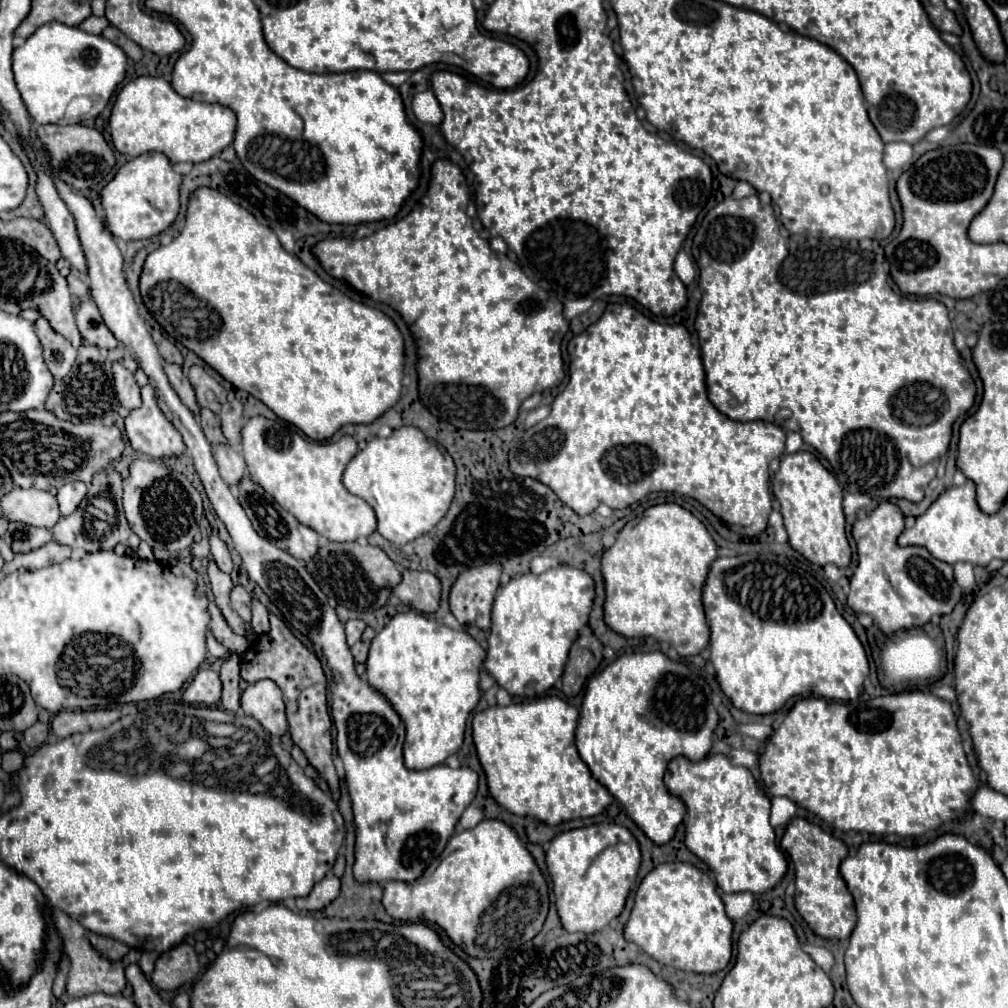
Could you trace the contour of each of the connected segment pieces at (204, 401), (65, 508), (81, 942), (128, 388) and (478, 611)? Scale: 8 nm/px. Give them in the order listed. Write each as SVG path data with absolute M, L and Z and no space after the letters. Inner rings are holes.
M192 365L190 373L188 373L188 381L194 387L196 393L196 401L200 407L206 407L214 413L220 411L220 407L226 401L226 389L202 367Z
M80 481L74 483L66 483L60 491L58 491L58 505L60 505L60 513L62 515L70 515L72 511L76 511L76 507L84 501L86 497L86 485Z
M56 909L54 911L54 925L58 929L58 935L62 937L64 941L64 947L66 947L66 953L70 957L70 975L68 975L68 987L66 987L66 993L70 997L86 997L86 995L92 995L92 993L106 993L106 995L116 995L116 993L122 993L122 989L126 987L126 975L124 975L124 965L122 961L110 961L106 959L104 955L100 955L92 945L90 941L86 939L86 929L76 921L72 919L70 915L66 915L64 911Z
M112 363L112 373L114 373L114 381L116 381L116 395L118 401L126 407L126 409L136 409L140 407L142 399L140 399L140 387L134 379L134 373L130 373L124 365L120 363Z
M488 563L462 571L450 589L450 611L460 625L490 629L494 595L500 587L500 563Z

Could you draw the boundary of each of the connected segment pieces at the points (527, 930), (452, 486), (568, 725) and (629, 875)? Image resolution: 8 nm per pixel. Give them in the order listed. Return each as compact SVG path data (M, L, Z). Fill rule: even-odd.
M486 819L478 823L474 829L466 829L454 835L448 843L448 849L456 849L450 853L442 863L430 873L420 877L414 883L402 881L388 881L384 885L384 899L382 905L394 919L400 921L430 921L440 925L448 937L460 945L472 957L500 957L508 951L510 941L514 939L514 947L534 939L548 915L550 899L548 899L548 885L546 879L536 865L534 857L520 841L518 833L498 819Z
M416 427L396 429L390 437L374 437L348 463L344 487L364 499L378 517L378 533L394 545L404 545L426 535L446 515L456 491L456 465Z
M544 697L530 703L512 703L508 707L490 707L472 719L472 737L478 759L486 771L492 797L510 813L536 817L546 825L578 817L600 815L614 797L600 785L588 765L580 759L574 731L578 709L560 697Z
M615 822L595 823L556 835L546 851L546 865L554 881L556 909L564 929L596 933L616 919L636 881L640 857L636 837Z

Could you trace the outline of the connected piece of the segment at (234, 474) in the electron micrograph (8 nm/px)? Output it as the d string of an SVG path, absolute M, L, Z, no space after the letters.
M222 443L222 445L216 445L212 453L214 453L214 461L218 465L220 477L228 485L238 485L240 479L246 475L246 463L244 463L244 457L240 455L240 451L230 447L228 443Z

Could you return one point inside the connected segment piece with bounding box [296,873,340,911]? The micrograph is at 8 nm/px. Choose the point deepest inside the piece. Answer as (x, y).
(328, 889)

